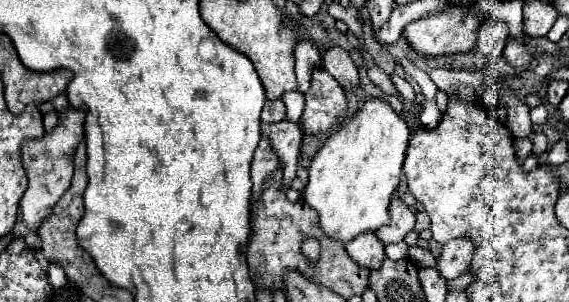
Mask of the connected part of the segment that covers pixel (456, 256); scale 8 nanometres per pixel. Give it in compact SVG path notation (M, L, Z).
M458 238L458 240L446 242L438 258L438 272L446 280L458 278L464 270L470 270L474 248L476 246L472 246L472 238Z

